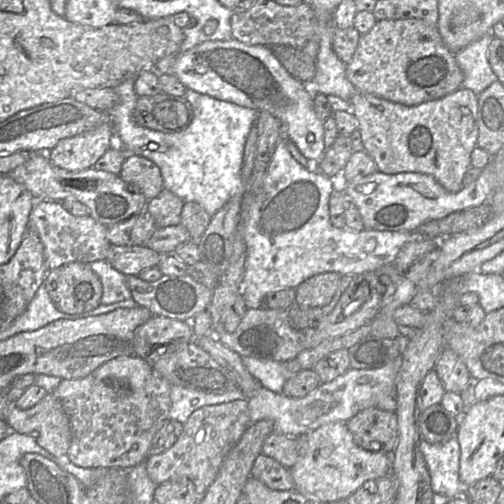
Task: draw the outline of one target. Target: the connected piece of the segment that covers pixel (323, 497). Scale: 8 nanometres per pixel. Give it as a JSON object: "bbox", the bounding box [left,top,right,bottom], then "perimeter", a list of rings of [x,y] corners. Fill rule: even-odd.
{"bbox":[290,422,392,503],"perimeter":[[[332,422],[297,437],[298,459],[290,468],[294,490],[322,503],[339,502],[366,482],[383,477],[392,471],[391,453],[369,451],[357,444],[345,422]]]}

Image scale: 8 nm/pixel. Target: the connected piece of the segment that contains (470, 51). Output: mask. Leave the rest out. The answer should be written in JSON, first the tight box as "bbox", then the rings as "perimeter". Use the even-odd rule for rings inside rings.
{"bbox":[455,33,498,96],"perimeter":[[[487,33],[455,53],[464,75],[462,87],[473,91],[477,96],[493,82],[498,81],[488,60],[492,38],[492,33]]]}

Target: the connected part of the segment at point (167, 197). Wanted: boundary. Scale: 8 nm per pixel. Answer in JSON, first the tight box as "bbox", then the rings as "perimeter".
{"bbox":[145,188,184,227],"perimeter":[[[164,188],[158,196],[149,200],[145,210],[149,212],[157,227],[181,224],[181,212],[184,201],[170,190]]]}

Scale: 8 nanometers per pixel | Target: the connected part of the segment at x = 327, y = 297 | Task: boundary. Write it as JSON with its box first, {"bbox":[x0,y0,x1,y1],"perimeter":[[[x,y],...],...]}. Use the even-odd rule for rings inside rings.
{"bbox":[295,271,341,307],"perimeter":[[[332,271],[307,278],[295,288],[295,304],[303,307],[326,305],[333,298],[340,278],[341,274]]]}

